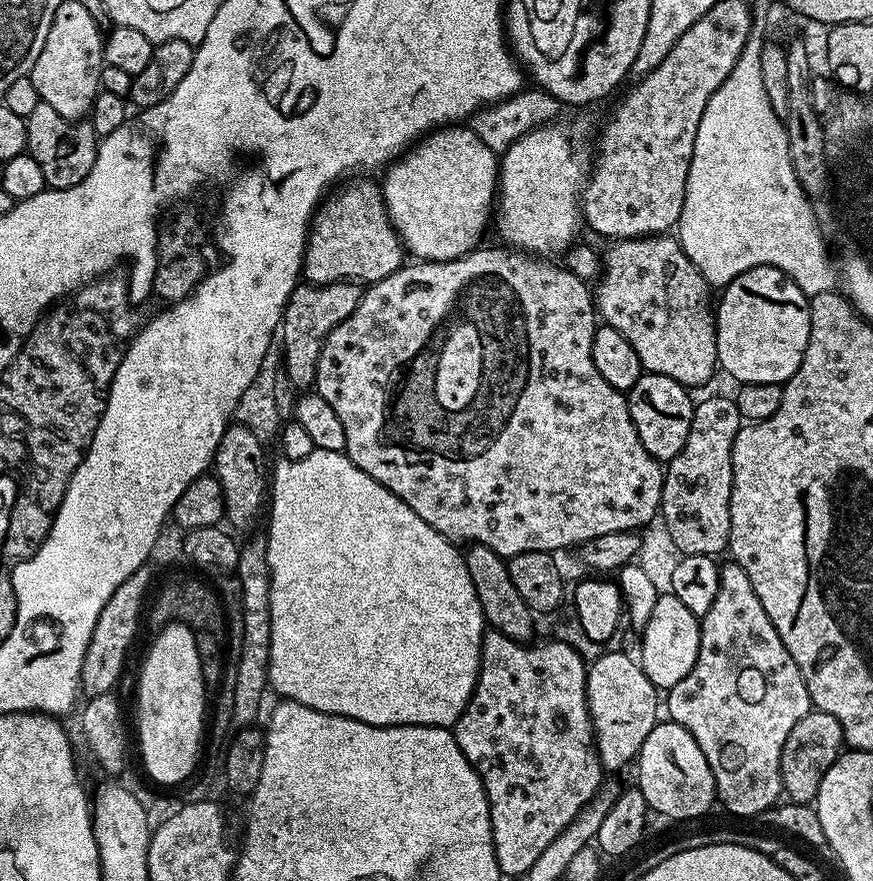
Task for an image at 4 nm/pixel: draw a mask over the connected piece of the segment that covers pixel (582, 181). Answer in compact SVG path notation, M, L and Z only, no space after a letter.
M572 120L569 124L561 122L542 123L537 128L532 128L524 137L518 138L502 155L498 164L498 203L494 208L494 232L501 236L505 245L519 250L525 254L535 254L540 258L556 258L556 255L567 253L570 245L577 239L576 235L582 228L582 193L584 185L588 183L588 177L594 167L594 136L592 128L584 120Z

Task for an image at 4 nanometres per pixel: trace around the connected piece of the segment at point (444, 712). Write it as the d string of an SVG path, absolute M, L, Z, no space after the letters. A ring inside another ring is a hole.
M317 450L301 460L280 462L277 468L273 467L270 472L270 512L271 508L272 517L268 520L268 536L266 535L268 565L272 575L272 581L270 582L270 662L268 663L268 682L271 691L273 693L276 691L280 698L284 700L293 700L302 706L310 706L319 712L354 718L383 728L390 728L393 724L421 724L422 726L451 729L455 725L456 719L464 713L464 708L467 706L468 699L471 698L476 685L476 679L480 673L480 651L482 650L482 642L486 631L484 611L478 602L478 594L474 594L474 582L470 578L470 570L466 570L466 562L461 549L456 549L459 547L455 543L447 540L441 532L434 530L426 522L422 522L422 518L418 518L418 514L414 514L414 510L410 510L410 506L406 506L406 502L402 502L393 492L386 490L378 482L374 482L374 478L370 478L370 474L358 470L358 466L354 466L344 452L322 452Z

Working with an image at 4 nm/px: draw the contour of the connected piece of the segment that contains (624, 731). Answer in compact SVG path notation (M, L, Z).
M604 652L596 661L587 665L588 709L592 719L592 733L596 735L596 753L605 773L612 774L619 768L633 763L642 750L642 742L658 723L662 700L658 690L646 678L639 663L624 652Z

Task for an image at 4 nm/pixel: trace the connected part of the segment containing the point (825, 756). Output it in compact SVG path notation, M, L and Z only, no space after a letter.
M808 712L794 730L790 730L790 738L786 738L786 746L782 750L782 762L780 773L784 783L784 792L789 801L796 801L800 804L807 804L815 801L818 794L818 786L822 786L822 778L826 770L842 754L845 747L842 726L834 714Z

